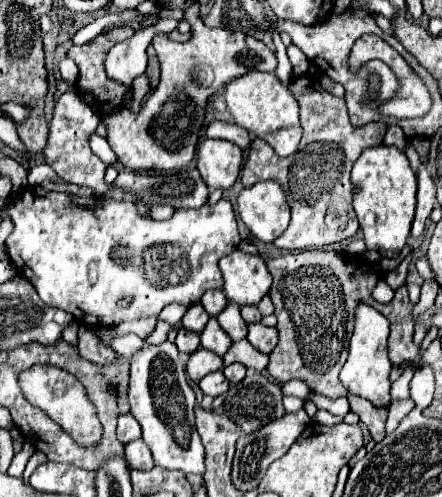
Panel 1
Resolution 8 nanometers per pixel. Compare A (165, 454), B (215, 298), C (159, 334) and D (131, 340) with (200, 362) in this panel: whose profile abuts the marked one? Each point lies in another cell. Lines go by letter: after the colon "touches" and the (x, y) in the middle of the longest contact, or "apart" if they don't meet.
A: touches (185, 372)
B: apart
C: apart
D: apart

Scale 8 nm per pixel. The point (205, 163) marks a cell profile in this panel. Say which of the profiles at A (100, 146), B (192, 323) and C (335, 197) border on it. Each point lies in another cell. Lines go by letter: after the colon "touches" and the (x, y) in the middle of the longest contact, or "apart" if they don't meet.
A: apart
B: apart
C: touches (241, 170)

